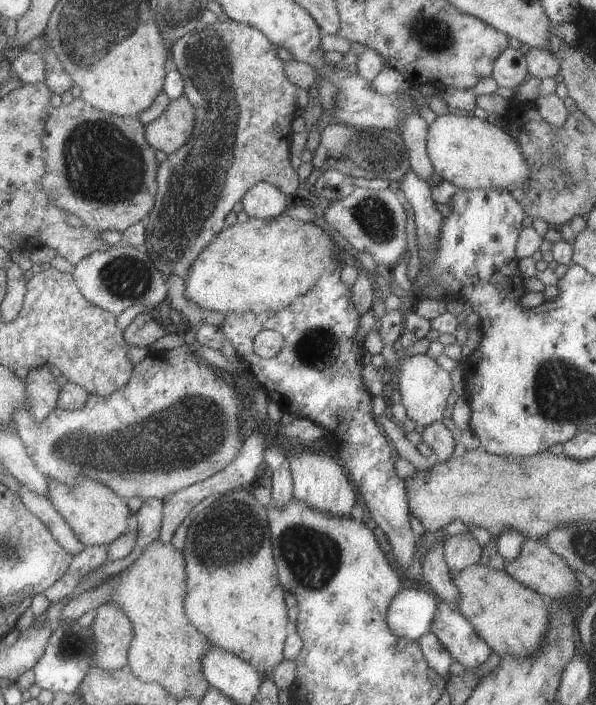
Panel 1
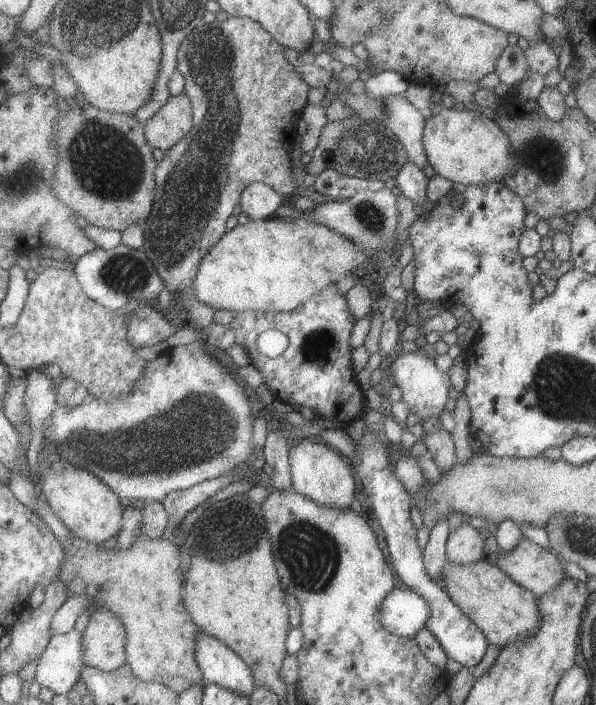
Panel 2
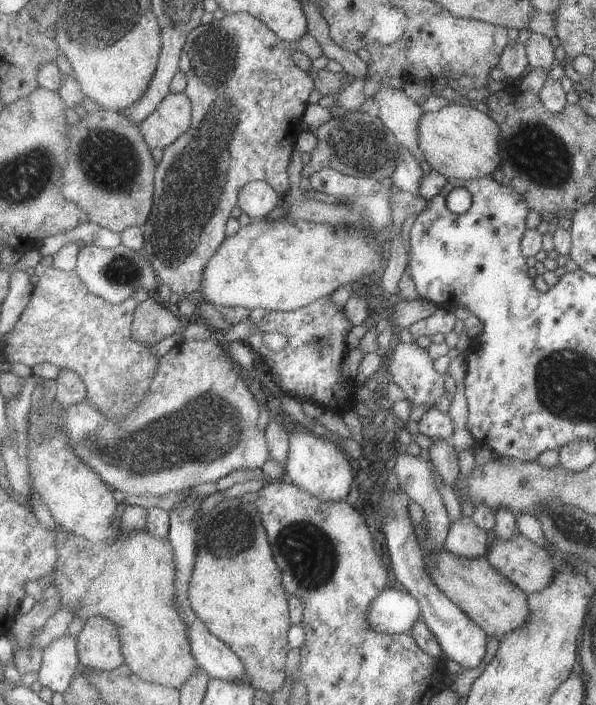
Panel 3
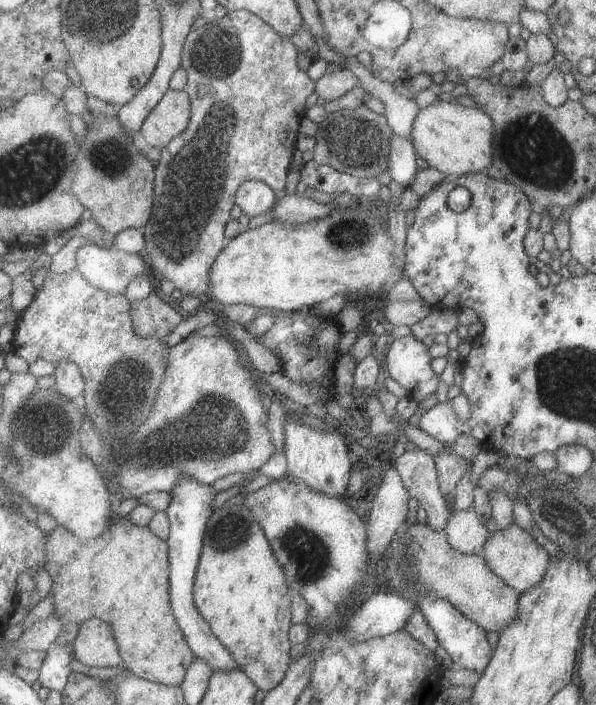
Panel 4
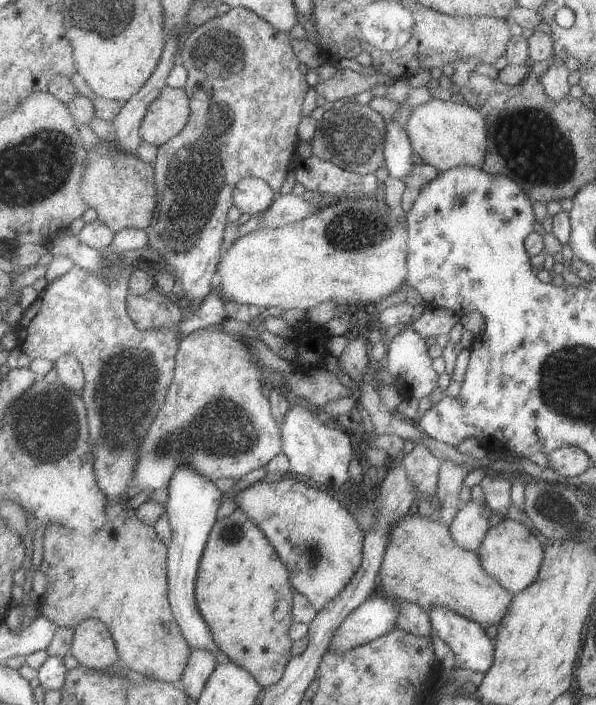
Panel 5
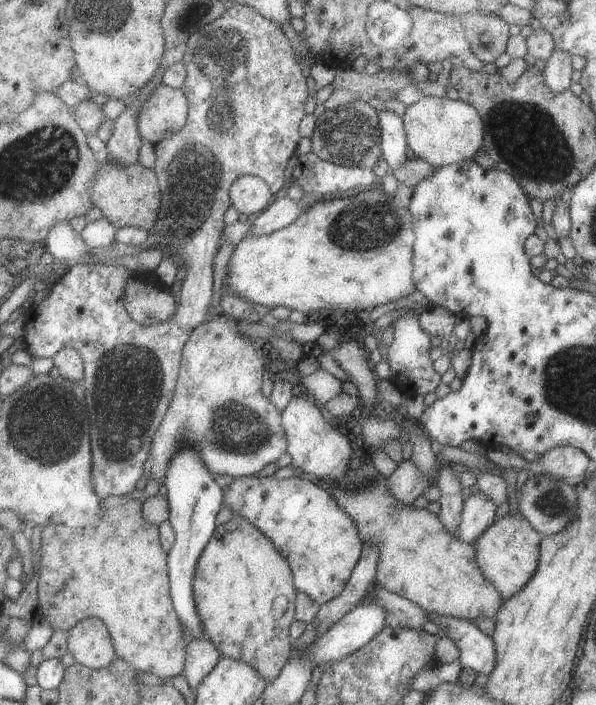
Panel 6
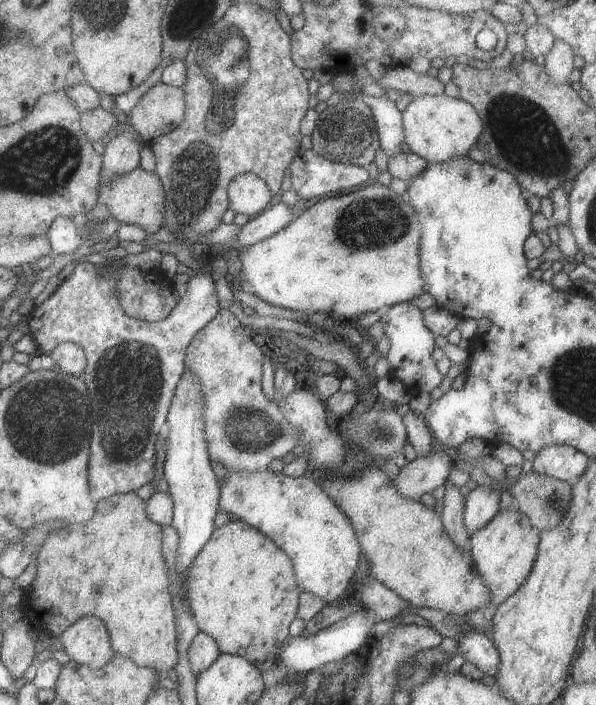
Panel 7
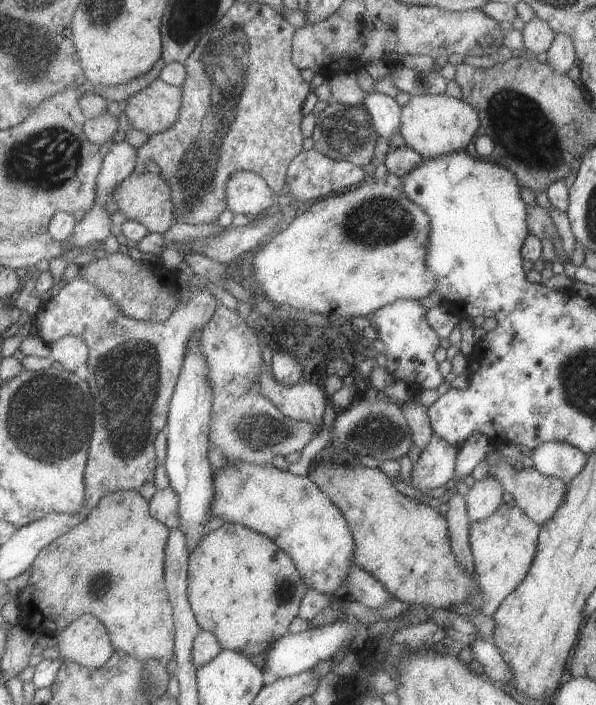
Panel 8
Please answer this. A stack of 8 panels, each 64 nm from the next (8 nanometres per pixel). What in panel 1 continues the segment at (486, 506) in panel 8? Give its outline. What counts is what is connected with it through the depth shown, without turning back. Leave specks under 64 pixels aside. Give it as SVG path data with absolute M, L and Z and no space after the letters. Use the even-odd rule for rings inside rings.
M467 528L468 533L447 536L444 543L445 561L450 571L459 571L478 563L482 548Z

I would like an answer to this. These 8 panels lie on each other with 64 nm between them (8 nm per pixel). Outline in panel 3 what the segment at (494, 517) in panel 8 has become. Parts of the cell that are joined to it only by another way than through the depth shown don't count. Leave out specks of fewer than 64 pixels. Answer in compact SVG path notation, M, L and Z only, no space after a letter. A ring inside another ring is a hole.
M520 532L505 541L497 538L486 550L486 556L489 563L497 571L500 571L501 575L504 575L512 584L528 595L546 588L559 566L558 559L552 557L546 548L528 539Z

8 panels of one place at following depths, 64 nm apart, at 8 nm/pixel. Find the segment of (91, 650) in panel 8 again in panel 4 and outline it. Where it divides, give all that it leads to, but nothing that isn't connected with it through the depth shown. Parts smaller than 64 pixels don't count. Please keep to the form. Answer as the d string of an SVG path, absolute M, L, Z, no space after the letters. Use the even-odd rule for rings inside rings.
M99 618L86 619L72 645L73 658L86 666L122 666L112 627Z

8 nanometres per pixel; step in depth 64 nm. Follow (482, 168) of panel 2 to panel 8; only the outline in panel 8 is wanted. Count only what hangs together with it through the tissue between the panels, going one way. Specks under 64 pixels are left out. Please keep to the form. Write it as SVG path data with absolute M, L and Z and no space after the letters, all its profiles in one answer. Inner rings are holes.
M414 95L401 107L399 132L405 144L423 158L434 158L465 149L478 136L478 113L462 98L443 95Z

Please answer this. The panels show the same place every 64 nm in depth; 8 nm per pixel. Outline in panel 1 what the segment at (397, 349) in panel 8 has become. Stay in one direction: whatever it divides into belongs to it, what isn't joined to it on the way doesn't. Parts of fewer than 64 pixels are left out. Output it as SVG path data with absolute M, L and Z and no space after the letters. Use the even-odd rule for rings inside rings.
M425 354L402 356L398 362L391 366L394 379L399 383L401 403L406 407L407 418L415 420L418 425L428 426L434 421L442 420L444 410L447 408L446 400L452 392L452 379L436 359Z

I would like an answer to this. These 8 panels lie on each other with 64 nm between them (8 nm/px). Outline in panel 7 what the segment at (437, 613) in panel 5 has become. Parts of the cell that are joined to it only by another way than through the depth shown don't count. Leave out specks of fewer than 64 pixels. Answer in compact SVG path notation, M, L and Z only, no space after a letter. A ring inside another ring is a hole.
M463 628L459 651L464 654L466 662L471 662L488 676L496 677L501 658L493 639L480 634L478 629L471 632L468 629Z

